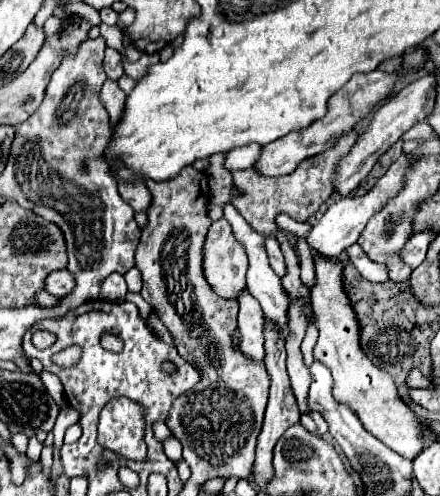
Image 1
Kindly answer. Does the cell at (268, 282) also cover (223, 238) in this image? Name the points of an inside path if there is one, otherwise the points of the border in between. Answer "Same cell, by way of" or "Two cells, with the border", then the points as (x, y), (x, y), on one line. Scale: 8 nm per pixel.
Two cells, with the border (223, 218), (231, 224), (234, 236), (242, 244), (248, 257), (246, 288)

